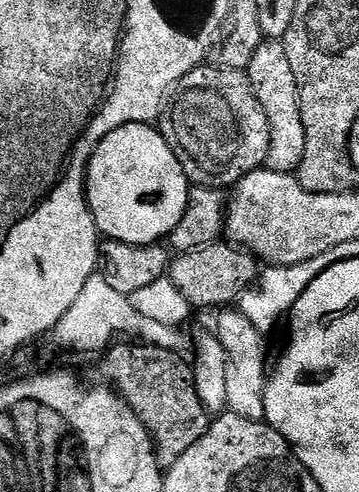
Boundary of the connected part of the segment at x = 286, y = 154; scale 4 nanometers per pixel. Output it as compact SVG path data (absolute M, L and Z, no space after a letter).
M264 40L261 48L257 48L245 73L251 82L253 92L261 100L265 116L271 125L266 169L294 175L299 169L301 160L305 160L305 124L301 120L297 76L293 76L293 67L289 64L289 52L285 52L282 41Z

